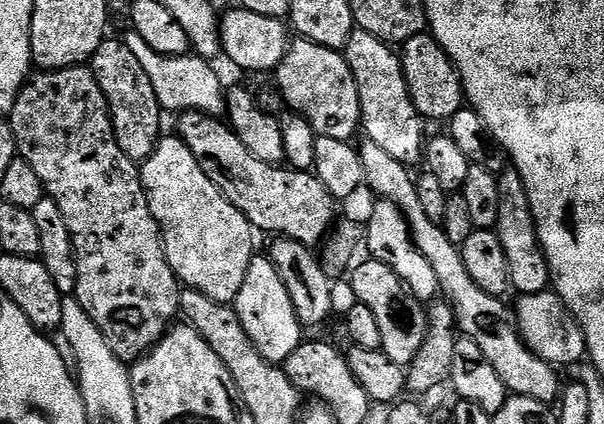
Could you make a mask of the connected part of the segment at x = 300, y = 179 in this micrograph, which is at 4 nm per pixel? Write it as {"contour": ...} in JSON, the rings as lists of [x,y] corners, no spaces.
{"contour":[[[183,111],[178,117],[177,136],[189,151],[193,151],[193,159],[197,159],[201,171],[205,171],[217,191],[221,191],[221,195],[229,199],[245,219],[249,219],[252,227],[264,229],[267,233],[279,233],[275,235],[308,247],[318,246],[328,236],[335,211],[337,215],[337,205],[314,172],[266,165],[261,159],[253,159],[245,143],[241,143],[230,125],[218,116]]]}

